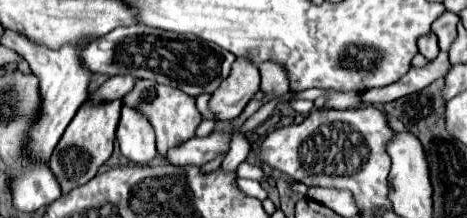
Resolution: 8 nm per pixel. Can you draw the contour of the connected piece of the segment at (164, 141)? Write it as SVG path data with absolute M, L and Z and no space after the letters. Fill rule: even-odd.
M138 80L136 88L124 96L124 104L132 106L134 110L140 110L140 114L144 114L148 118L148 122L152 124L154 134L156 134L156 146L158 146L160 156L166 156L170 148L180 146L186 140L190 140L192 136L196 136L196 128L202 122L202 114L198 112L196 100L192 96L184 94L178 88L164 86L158 82Z

